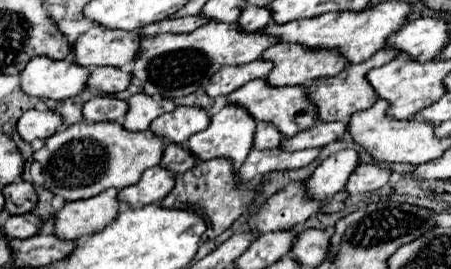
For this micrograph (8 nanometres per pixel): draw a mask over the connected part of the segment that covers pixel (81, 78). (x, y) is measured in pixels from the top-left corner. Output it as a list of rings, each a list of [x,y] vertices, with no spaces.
[[[37,57],[23,69],[21,89],[33,97],[61,101],[85,91],[85,79],[89,79],[89,69],[77,67],[71,59],[53,61],[49,57]]]

